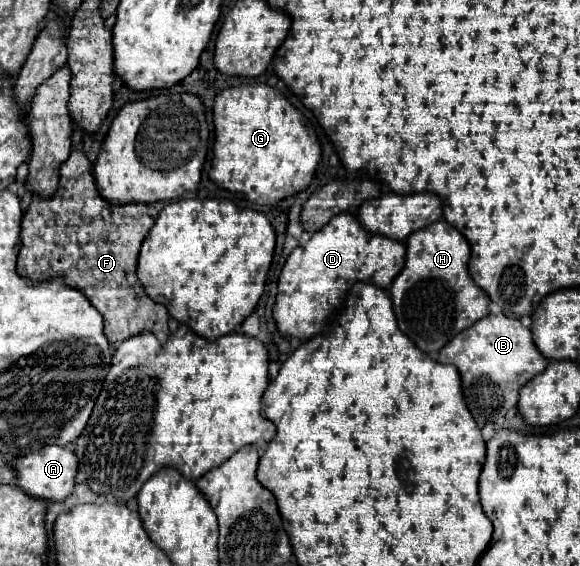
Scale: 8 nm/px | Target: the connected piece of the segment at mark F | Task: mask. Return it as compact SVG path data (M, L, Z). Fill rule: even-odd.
M73 150L71 156L67 158L67 162L61 166L61 180L59 180L59 188L57 188L57 192L53 194L53 198L41 198L41 196L33 194L31 206L27 208L27 212L25 212L25 216L23 216L23 222L21 222L21 250L19 250L19 258L17 258L17 272L23 274L25 278L37 280L37 282L39 282L39 280L49 280L49 278L53 278L53 276L63 276L69 286L75 286L75 288L83 290L83 292L91 298L91 304L101 312L101 316L103 316L103 320L105 320L105 336L109 338L111 344L123 342L125 338L131 338L133 334L141 334L141 332L145 332L145 330L151 330L151 332L157 336L159 342L165 342L167 336L169 336L169 326L167 326L167 322L169 322L169 312L167 312L167 308L165 308L163 304L159 304L159 302L155 302L155 300L151 300L151 298L147 296L145 286L139 282L139 278L137 278L137 274L135 274L141 242L143 242L143 238L147 236L147 232L151 230L153 222L155 222L155 218L149 214L149 206L147 206L147 204L111 204L109 200L101 198L101 194L99 194L99 190L97 190L97 184L95 184L95 178L93 178L91 162L87 160L87 154L85 154L83 150Z

